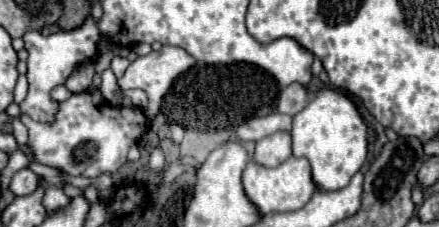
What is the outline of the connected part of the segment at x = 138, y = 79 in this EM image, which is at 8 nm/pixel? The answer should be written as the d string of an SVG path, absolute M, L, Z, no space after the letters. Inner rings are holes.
M161 47L159 51L151 51L149 55L137 57L125 71L123 77L117 79L117 85L121 91L127 89L143 89L149 95L149 103L152 106L147 106L144 110L147 118L154 118L161 110L164 96L169 92L175 80L187 71L189 67L195 65L195 59L189 57L189 53L185 53L181 47Z

